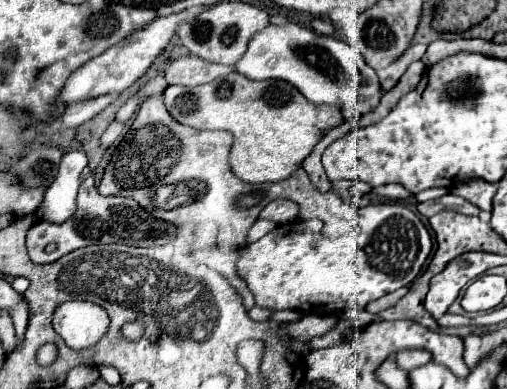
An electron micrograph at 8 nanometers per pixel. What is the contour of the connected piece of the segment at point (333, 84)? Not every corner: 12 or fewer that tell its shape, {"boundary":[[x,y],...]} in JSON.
{"boundary":[[268,25],[234,69],[284,79],[346,121],[374,111],[376,71],[344,41]]}

